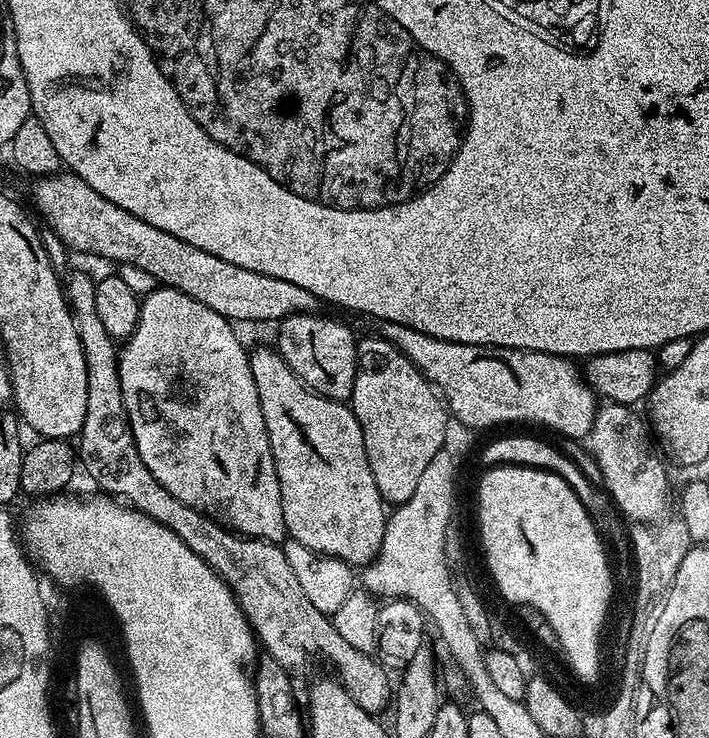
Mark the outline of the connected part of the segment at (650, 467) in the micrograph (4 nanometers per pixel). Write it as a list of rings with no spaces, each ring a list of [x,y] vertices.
[[[605,403],[596,413],[586,443],[604,479],[603,491],[618,509],[619,515],[636,520],[632,522],[660,522],[668,512],[668,472],[664,469],[666,460],[654,439],[649,421],[636,411],[635,407],[626,404]]]

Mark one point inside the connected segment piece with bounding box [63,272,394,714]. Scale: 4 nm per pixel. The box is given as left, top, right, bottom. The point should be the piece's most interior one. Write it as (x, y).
(289, 628)

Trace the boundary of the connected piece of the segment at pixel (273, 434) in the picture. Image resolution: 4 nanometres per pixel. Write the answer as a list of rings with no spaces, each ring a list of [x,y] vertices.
[[[253,347],[248,361],[254,374],[254,386],[258,386],[258,402],[262,402],[262,418],[266,422],[274,466],[278,470],[282,518],[287,535],[310,550],[336,556],[351,566],[371,564],[382,546],[386,502],[380,497],[374,474],[370,474],[366,442],[362,438],[362,426],[358,418],[347,403],[319,396],[307,388],[275,347]]]

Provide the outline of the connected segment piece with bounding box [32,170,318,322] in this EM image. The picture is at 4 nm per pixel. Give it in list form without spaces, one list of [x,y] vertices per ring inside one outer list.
[[[67,170],[51,176],[41,176],[34,184],[36,185],[32,188],[32,200],[36,203],[36,208],[40,211],[41,218],[45,220],[43,223],[47,225],[47,227],[52,228],[53,234],[60,238],[66,248],[73,253],[76,251],[85,252],[88,256],[101,256],[104,260],[113,260],[113,265],[116,266],[122,264],[138,266],[142,270],[146,270],[146,274],[153,276],[157,285],[178,290],[182,294],[186,294],[190,298],[202,302],[202,306],[210,306],[210,310],[222,314],[227,320],[233,322],[239,322],[239,320],[273,320],[273,322],[279,322],[288,316],[293,316],[294,314],[317,311],[318,301],[314,294],[310,294],[310,290],[302,290],[302,286],[294,286],[294,282],[286,282],[286,278],[274,278],[273,276],[267,276],[266,274],[258,274],[254,270],[246,270],[242,266],[234,266],[234,262],[226,262],[222,258],[218,258],[214,254],[210,254],[198,246],[190,246],[190,242],[182,242],[182,238],[174,238],[174,234],[166,234],[166,230],[158,230],[158,226],[150,226],[150,222],[142,222],[142,218],[134,218],[134,214],[122,210],[122,206],[114,206],[114,202],[102,198],[102,194],[98,194],[98,190],[94,190],[85,180],[72,175],[72,173]]]

